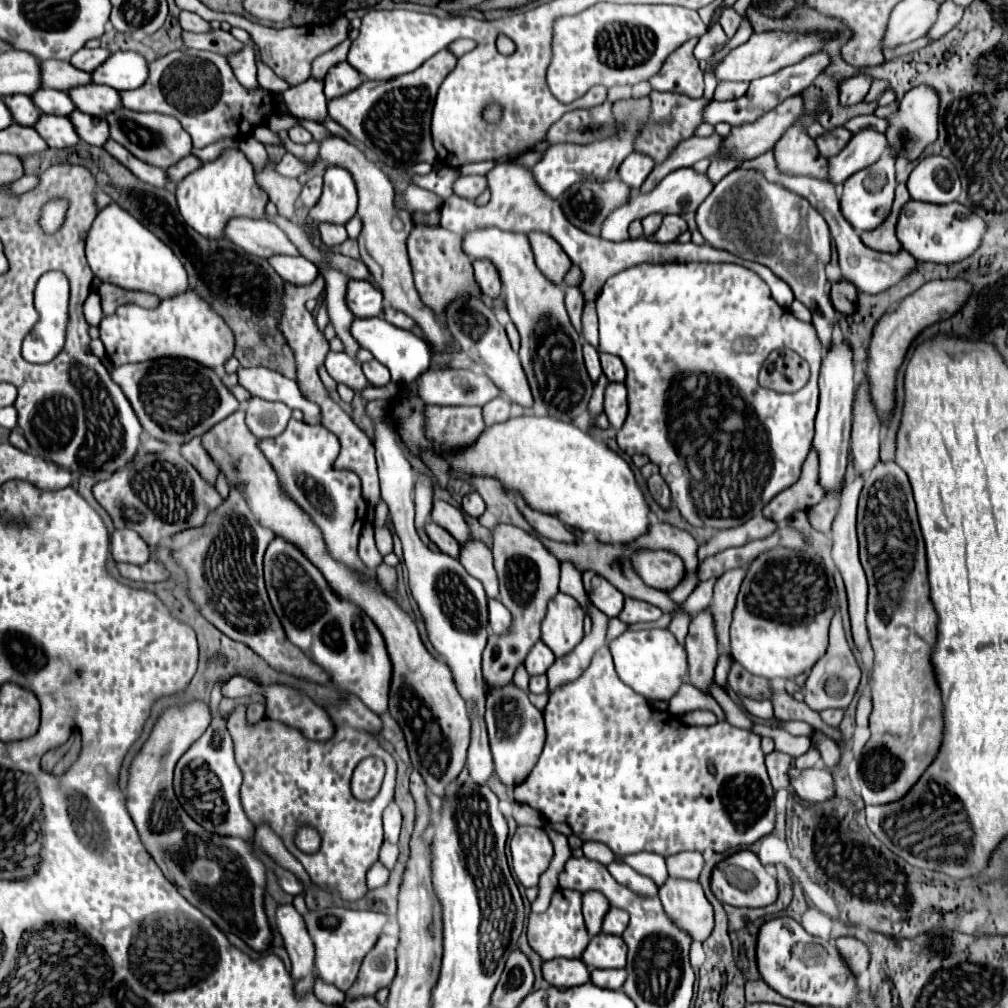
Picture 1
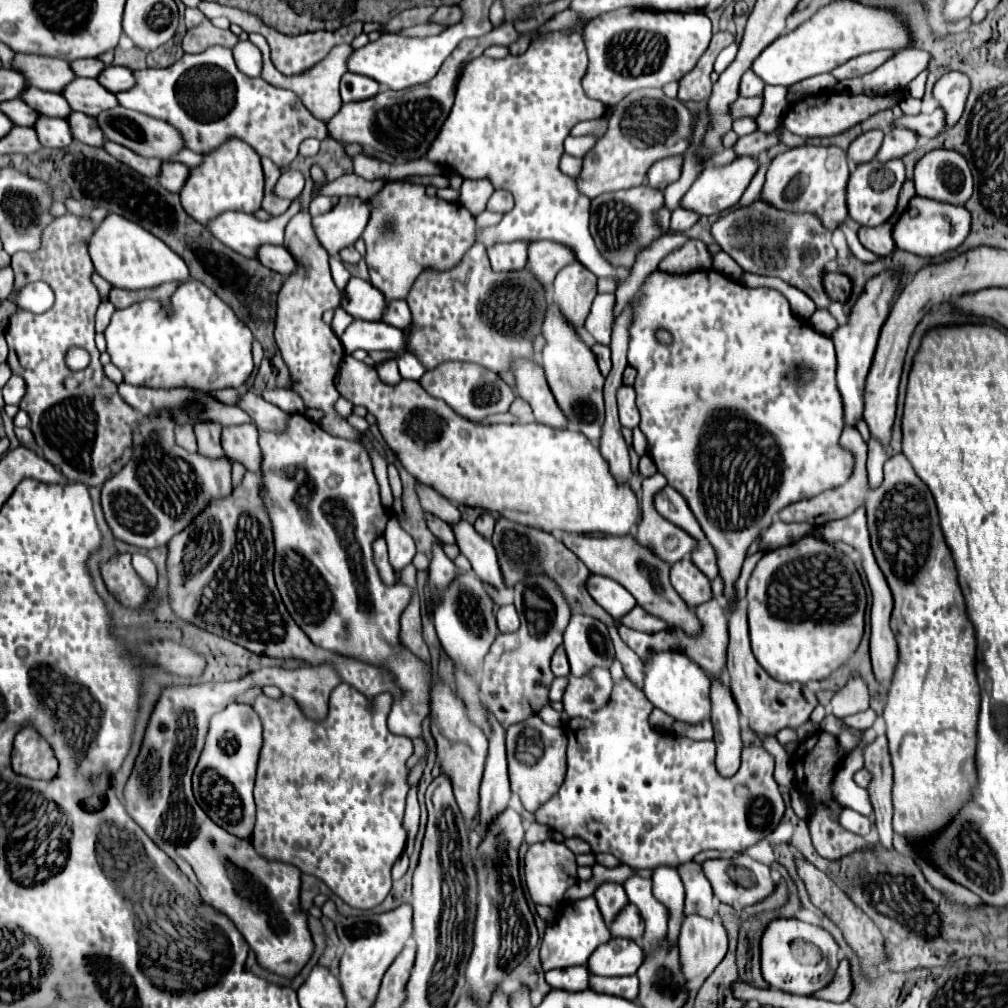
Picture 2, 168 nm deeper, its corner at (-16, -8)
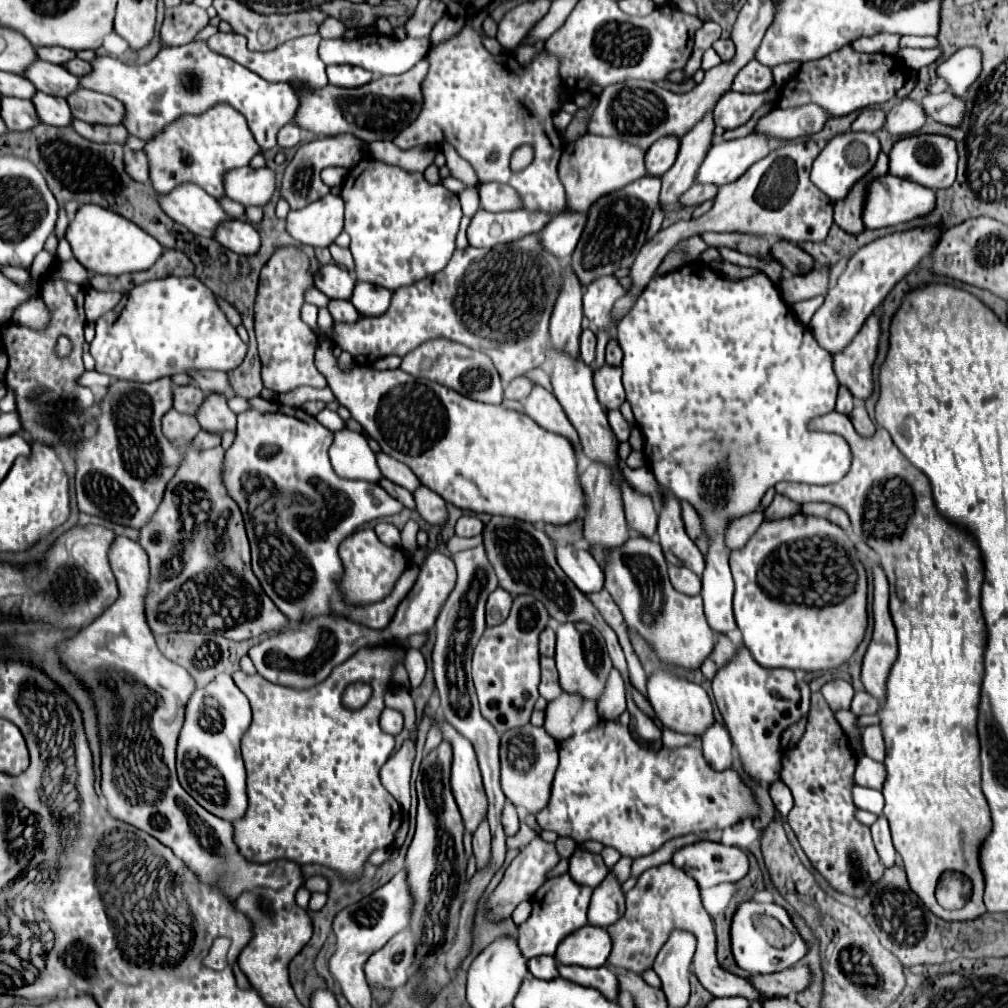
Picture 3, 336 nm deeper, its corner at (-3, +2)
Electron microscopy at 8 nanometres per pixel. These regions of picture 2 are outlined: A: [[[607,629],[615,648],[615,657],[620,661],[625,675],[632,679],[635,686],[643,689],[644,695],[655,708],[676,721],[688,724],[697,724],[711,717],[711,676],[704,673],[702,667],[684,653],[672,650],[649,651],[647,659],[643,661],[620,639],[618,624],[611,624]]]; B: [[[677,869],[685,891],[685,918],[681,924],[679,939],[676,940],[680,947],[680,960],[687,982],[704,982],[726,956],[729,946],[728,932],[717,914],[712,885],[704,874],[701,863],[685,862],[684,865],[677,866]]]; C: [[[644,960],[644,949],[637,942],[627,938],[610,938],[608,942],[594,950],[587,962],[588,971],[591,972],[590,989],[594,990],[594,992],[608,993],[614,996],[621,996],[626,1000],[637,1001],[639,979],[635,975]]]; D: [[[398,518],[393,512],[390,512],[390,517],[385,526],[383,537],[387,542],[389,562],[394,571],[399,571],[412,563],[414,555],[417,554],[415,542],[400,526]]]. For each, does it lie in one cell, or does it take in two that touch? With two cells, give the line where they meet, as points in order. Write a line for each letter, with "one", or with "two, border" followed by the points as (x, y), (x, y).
A: two, border (643, 661), (643, 675), (643, 688)
B: two, border (716, 914), (711, 917), (697, 913), (685, 915)
C: two, border (591, 975), (613, 976), (634, 975)
D: one

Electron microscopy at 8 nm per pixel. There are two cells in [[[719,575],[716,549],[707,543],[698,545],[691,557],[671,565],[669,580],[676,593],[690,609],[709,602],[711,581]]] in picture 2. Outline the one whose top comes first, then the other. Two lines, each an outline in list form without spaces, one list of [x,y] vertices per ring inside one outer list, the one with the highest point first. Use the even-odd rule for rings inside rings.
[[[707,543],[698,545],[695,552],[692,552],[691,560],[710,581],[719,575],[718,555],[712,545]]]
[[[691,557],[682,558],[671,565],[669,580],[676,593],[690,609],[713,599],[711,581],[692,562]]]

